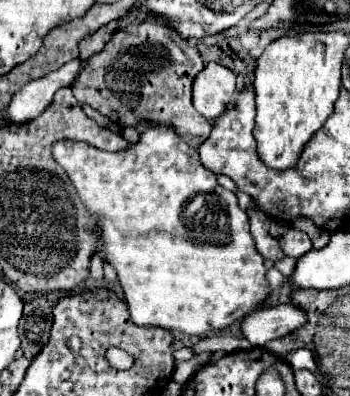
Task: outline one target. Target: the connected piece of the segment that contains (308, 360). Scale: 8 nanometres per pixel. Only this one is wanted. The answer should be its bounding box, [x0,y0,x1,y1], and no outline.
[284,350,318,372]

